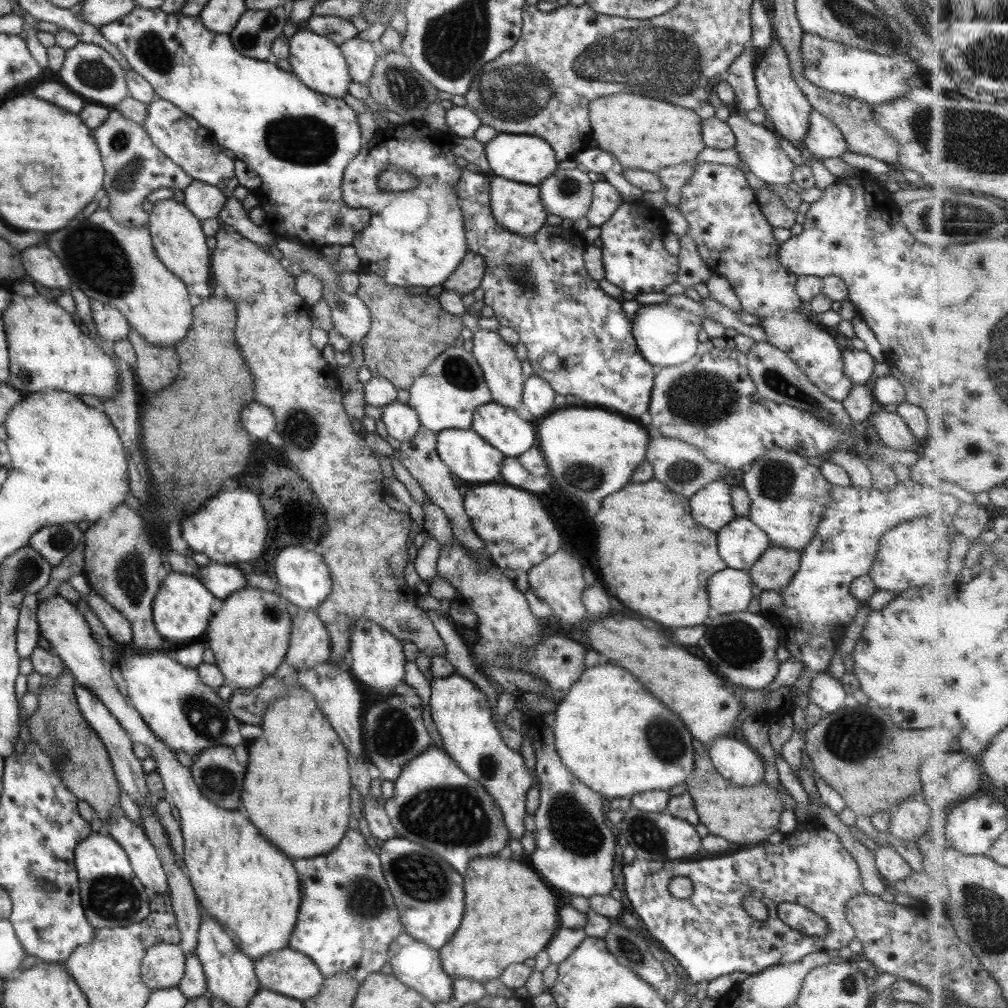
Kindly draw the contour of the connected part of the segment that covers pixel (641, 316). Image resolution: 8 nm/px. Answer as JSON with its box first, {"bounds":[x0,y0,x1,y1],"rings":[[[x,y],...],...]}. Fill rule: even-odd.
{"bounds":[631,302,702,368],"rings":[[[657,302],[641,305],[631,319],[631,334],[639,354],[647,364],[654,368],[677,366],[687,362],[695,354],[697,332],[701,328],[702,319],[672,305],[670,302]]]}

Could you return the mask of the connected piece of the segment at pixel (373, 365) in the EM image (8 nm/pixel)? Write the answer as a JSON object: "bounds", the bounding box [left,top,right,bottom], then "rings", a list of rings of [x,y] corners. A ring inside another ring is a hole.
{"bounds":[356,271,464,390],"rings":[[[358,271],[356,295],[370,313],[370,327],[361,343],[364,365],[370,376],[380,376],[396,389],[408,390],[424,368],[464,332],[460,318],[441,310],[436,298],[410,294],[407,287],[387,284],[379,275]]]}

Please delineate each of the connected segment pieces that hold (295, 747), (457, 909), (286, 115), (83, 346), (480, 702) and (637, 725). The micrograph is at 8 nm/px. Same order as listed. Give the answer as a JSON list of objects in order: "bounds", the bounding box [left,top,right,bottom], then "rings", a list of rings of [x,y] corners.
[{"bounds":[241,686,349,858],"rings":[[[299,686],[268,704],[261,715],[261,736],[249,741],[241,808],[251,824],[289,858],[331,852],[349,820],[348,758],[345,747],[310,692]]]},{"bounds":[378,836,464,950],"rings":[[[397,836],[383,841],[378,850],[380,867],[394,905],[399,913],[402,930],[411,938],[439,950],[457,930],[464,911],[463,880],[432,850]]]},{"bounds":[99,7,370,248],"rings":[[[133,7],[125,16],[118,18],[115,22],[110,22],[105,26],[99,27],[99,33],[109,44],[113,44],[117,51],[127,61],[132,71],[139,74],[147,83],[151,85],[156,97],[161,98],[174,105],[183,114],[193,117],[204,129],[215,137],[217,144],[233,152],[235,159],[245,162],[247,168],[254,171],[261,180],[260,187],[253,194],[257,197],[258,206],[264,212],[264,225],[270,230],[270,233],[279,239],[297,239],[304,247],[322,248],[335,246],[347,246],[351,244],[355,235],[363,230],[369,222],[370,214],[367,209],[349,208],[342,199],[342,190],[340,187],[342,175],[345,166],[359,150],[362,138],[360,135],[359,124],[356,123],[356,114],[345,104],[342,99],[330,98],[309,90],[293,73],[283,72],[273,64],[273,61],[257,61],[253,58],[245,58],[236,52],[231,46],[227,34],[215,34],[205,30],[201,19],[198,16],[185,16],[185,14],[171,13],[165,14],[159,9],[143,9]]]},{"bounds":[1,293,118,402],"rings":[[[13,293],[10,305],[1,313],[10,359],[7,384],[30,393],[62,390],[77,396],[97,396],[101,402],[113,398],[118,392],[115,362],[93,339],[83,335],[72,316],[59,307],[37,293],[32,297]]]},{"bounds":[428,674,533,840],"rings":[[[455,674],[445,678],[434,677],[430,682],[430,697],[428,700],[430,716],[435,728],[442,740],[442,750],[450,756],[450,759],[469,777],[476,780],[493,799],[501,811],[504,825],[510,838],[519,840],[524,833],[523,817],[525,812],[526,792],[533,783],[531,773],[525,767],[519,752],[513,752],[505,746],[501,735],[491,721],[491,709],[485,699],[485,695],[471,683],[471,681]]]},{"bounds":[554,666,694,799],"rings":[[[617,666],[586,668],[579,680],[569,687],[565,698],[557,703],[554,713],[554,747],[561,762],[575,778],[604,799],[624,798],[649,790],[668,791],[681,784],[693,770],[694,740],[686,726],[629,672]]]}]

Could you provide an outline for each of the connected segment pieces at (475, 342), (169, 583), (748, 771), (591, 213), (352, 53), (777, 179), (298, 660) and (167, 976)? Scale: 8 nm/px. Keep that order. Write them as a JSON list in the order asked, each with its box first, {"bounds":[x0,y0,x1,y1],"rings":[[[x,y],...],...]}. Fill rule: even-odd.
[{"bounds":[468,326,531,419],"rings":[[[479,326],[468,336],[471,338],[472,344],[470,353],[483,373],[492,401],[509,409],[515,409],[521,416],[531,419],[522,409],[523,378],[521,378],[521,360],[515,356],[514,346],[501,339],[497,331],[483,329]]]},{"bounds":[151,572,214,640],"rings":[[[169,572],[163,582],[160,582],[159,590],[153,597],[151,603],[152,619],[159,636],[167,640],[189,640],[189,638],[203,639],[203,632],[207,628],[207,617],[212,614],[211,601],[214,596],[211,595],[201,582],[193,576],[187,574],[177,574]]]},{"bounds":[706,735,764,788],"rings":[[[726,735],[716,738],[706,748],[721,778],[747,788],[764,782],[764,761],[749,745]]]},{"bounds":[586,181,622,227],"rings":[[[607,181],[594,182],[592,201],[587,211],[586,218],[590,226],[600,227],[622,203],[619,192]]]},{"bounds":[338,36,377,85],"rings":[[[355,36],[343,42],[338,48],[343,58],[345,58],[349,78],[357,84],[365,85],[371,77],[377,61],[371,44]]]},{"bounds":[725,112,794,187],"rings":[[[731,112],[725,124],[729,125],[735,137],[734,150],[738,152],[738,158],[744,162],[744,167],[747,172],[759,178],[765,186],[783,186],[787,187],[789,182],[792,181],[791,171],[794,168],[791,160],[785,155],[783,150],[779,147],[777,136],[774,136],[763,125],[756,125],[750,120],[743,120],[741,116]]]},{"bounds":[285,610,331,672],"rings":[[[298,610],[291,619],[285,662],[296,672],[325,663],[331,652],[329,639],[315,610]]]},{"bounds":[140,942,185,990],"rings":[[[160,942],[146,949],[140,962],[140,977],[148,990],[177,986],[184,975],[185,956],[178,945]]]}]

